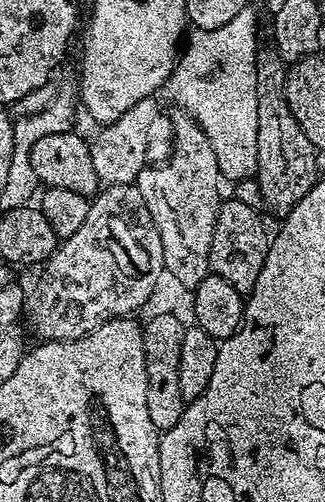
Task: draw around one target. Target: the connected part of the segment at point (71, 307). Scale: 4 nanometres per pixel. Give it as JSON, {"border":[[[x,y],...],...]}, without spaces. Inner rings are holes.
{"border":[[[134,183],[103,186],[93,196],[88,217],[84,217],[84,225],[80,225],[72,237],[61,240],[45,264],[46,272],[43,273],[42,280],[35,285],[34,292],[29,292],[24,304],[25,322],[30,322],[31,329],[42,341],[84,337],[89,331],[104,325],[107,319],[133,316],[148,301],[164,265],[160,233],[145,207],[140,189]]]}

